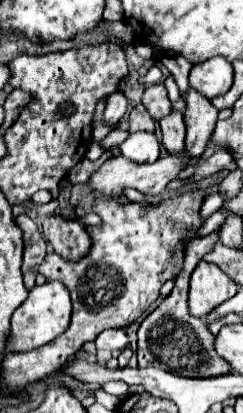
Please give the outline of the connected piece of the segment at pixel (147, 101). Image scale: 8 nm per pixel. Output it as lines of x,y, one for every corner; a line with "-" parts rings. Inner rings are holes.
162,83
146,87
146,91
142,95
142,105
152,115
154,121
160,121
164,115
168,115
172,111
172,103
170,103
170,99
168,99
166,89
164,89

